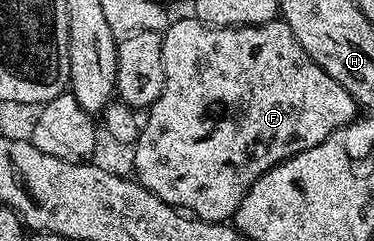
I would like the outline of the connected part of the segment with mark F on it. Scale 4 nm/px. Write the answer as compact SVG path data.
M188 16L188 18L179 18L176 22L174 19L167 29L162 31L162 36L163 91L158 100L146 111L147 118L145 114L139 139L133 143L133 151L135 150L135 171L133 174L144 188L153 192L153 196L165 200L165 204L176 206L177 209L196 218L204 218L206 222L221 223L234 219L237 208L249 192L249 188L265 172L269 172L285 159L321 144L321 140L325 140L334 130L340 130L348 122L356 121L357 103L355 98L349 96L349 92L345 92L345 88L341 88L341 84L337 84L337 80L333 80L333 76L326 74L307 55L305 48L301 48L301 44L297 44L297 36L293 36L287 23L282 20L272 20L256 26L207 26L198 18Z

